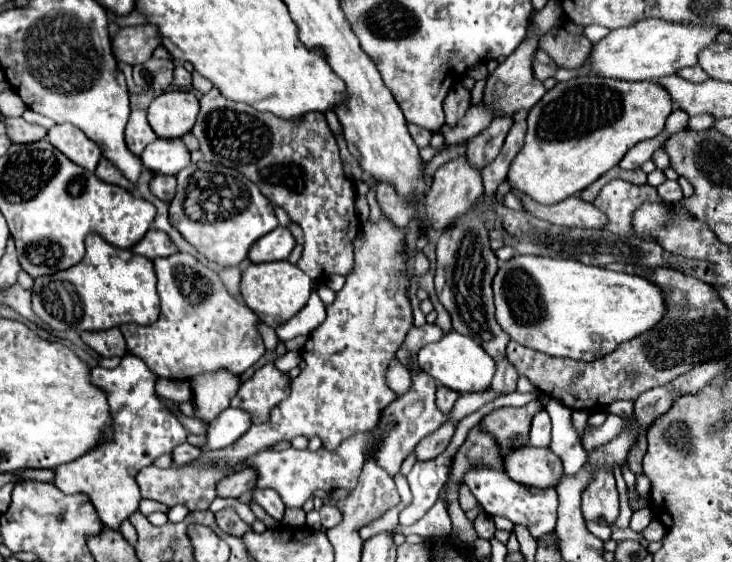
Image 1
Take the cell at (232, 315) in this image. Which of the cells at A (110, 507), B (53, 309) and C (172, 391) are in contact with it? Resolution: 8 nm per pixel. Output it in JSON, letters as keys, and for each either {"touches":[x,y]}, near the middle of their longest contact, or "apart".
{"A":{"touches":[144,363]},"B":{"touches":[159,302]},"C":{"touches":[172,379]}}

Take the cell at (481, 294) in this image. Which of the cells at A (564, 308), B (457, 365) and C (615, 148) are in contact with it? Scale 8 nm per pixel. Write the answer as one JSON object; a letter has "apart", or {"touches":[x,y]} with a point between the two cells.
{"A":{"touches":[494,305]},"B":{"touches":[482,349]},"C":{"touches":[519,149]}}

